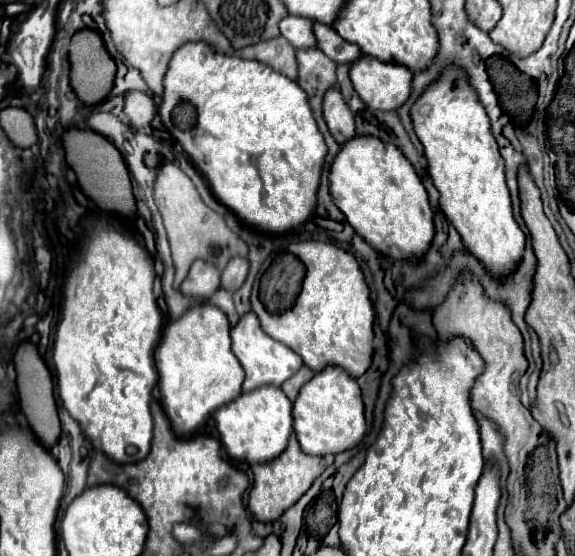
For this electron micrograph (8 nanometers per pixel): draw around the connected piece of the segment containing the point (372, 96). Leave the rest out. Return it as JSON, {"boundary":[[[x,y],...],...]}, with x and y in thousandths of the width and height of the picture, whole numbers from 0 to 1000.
{"boundary":[[[628,97],[607,119],[607,140],[628,180],[649,198],[690,198],[715,165],[715,126]]]}

